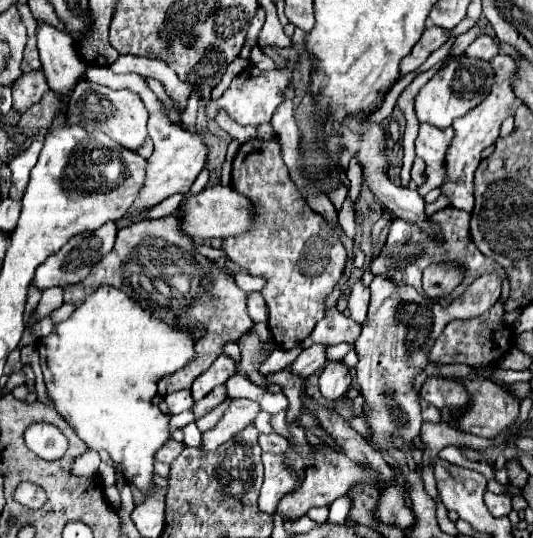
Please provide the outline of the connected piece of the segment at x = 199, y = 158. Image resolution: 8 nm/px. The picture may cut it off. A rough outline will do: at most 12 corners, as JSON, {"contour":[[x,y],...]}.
{"contour":[[88,66],[86,78],[136,92],[150,112],[154,154],[124,218],[188,194],[208,146],[170,124],[144,76]]}

